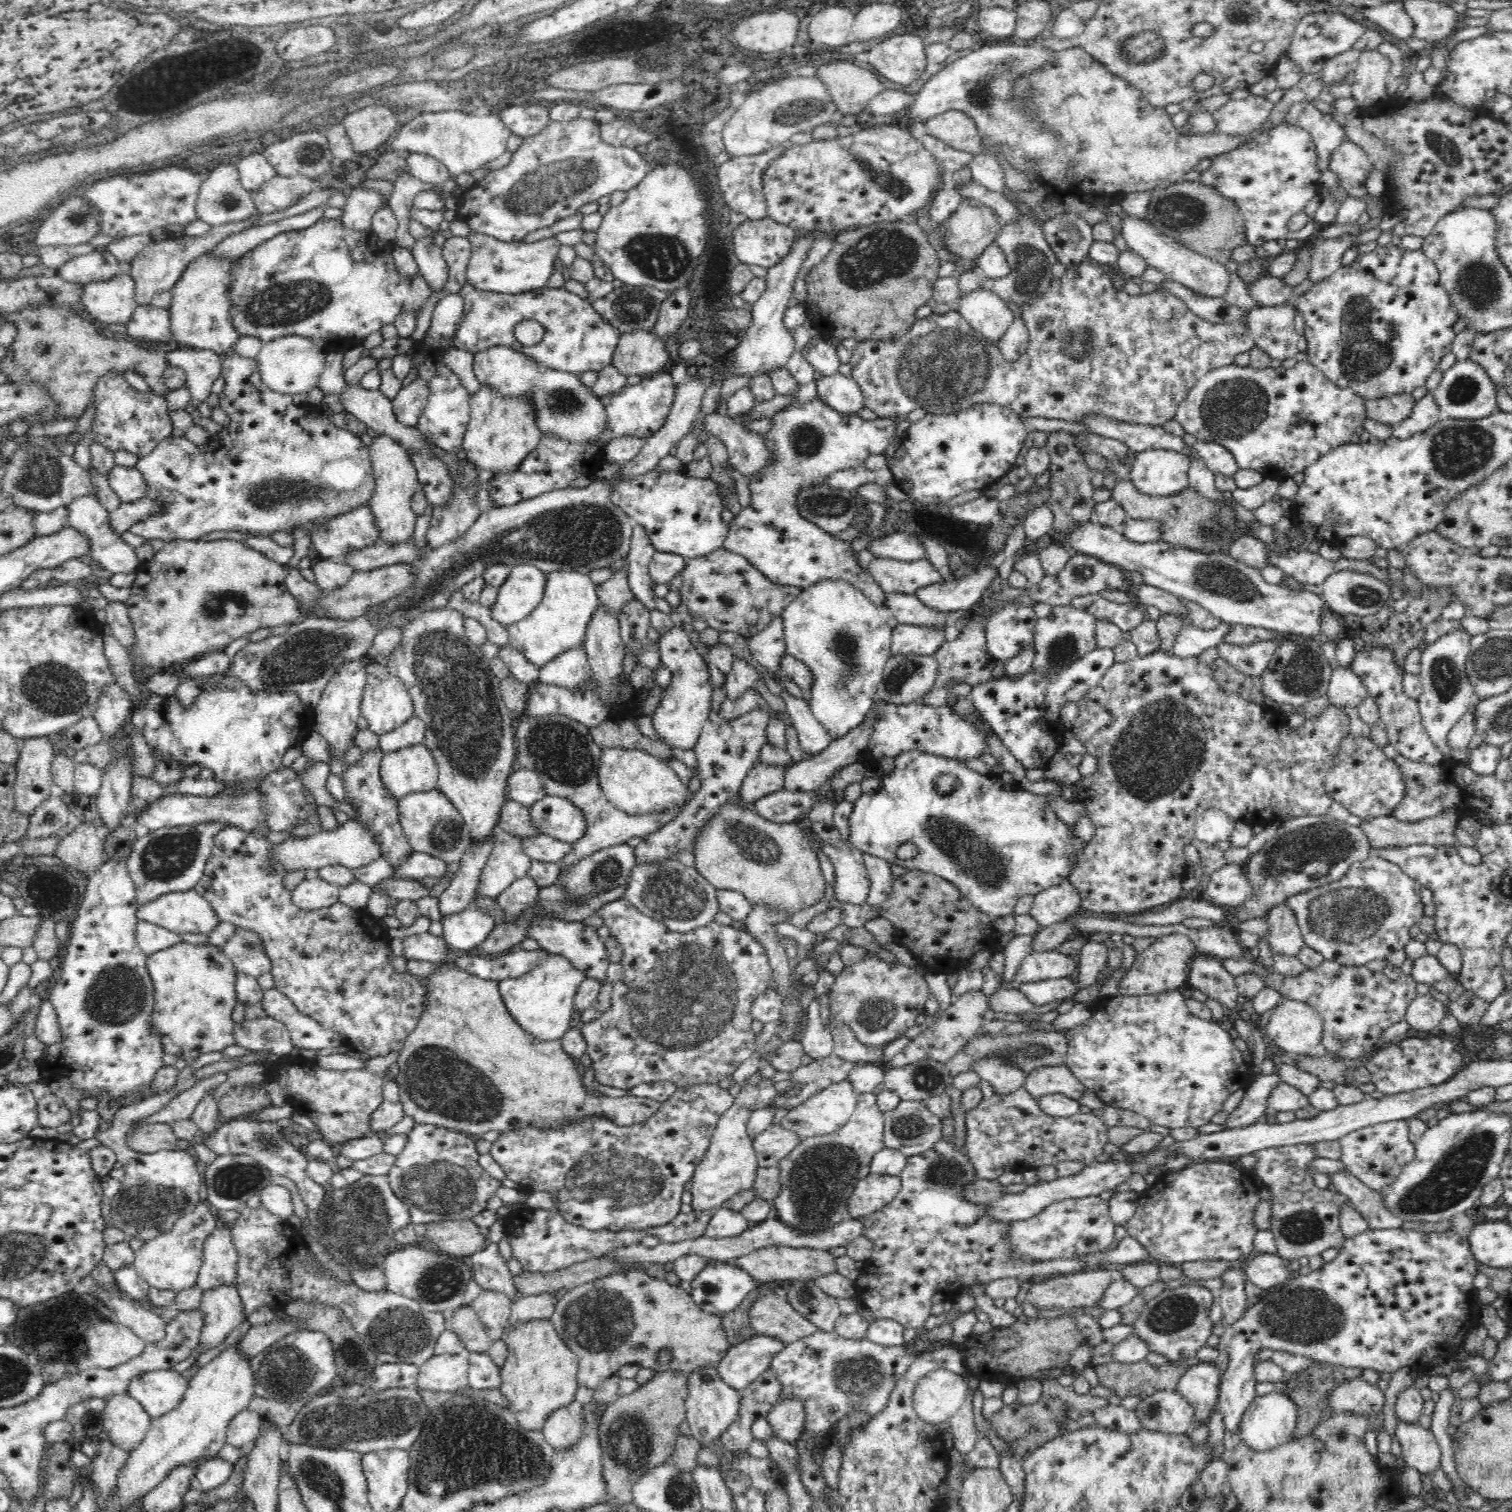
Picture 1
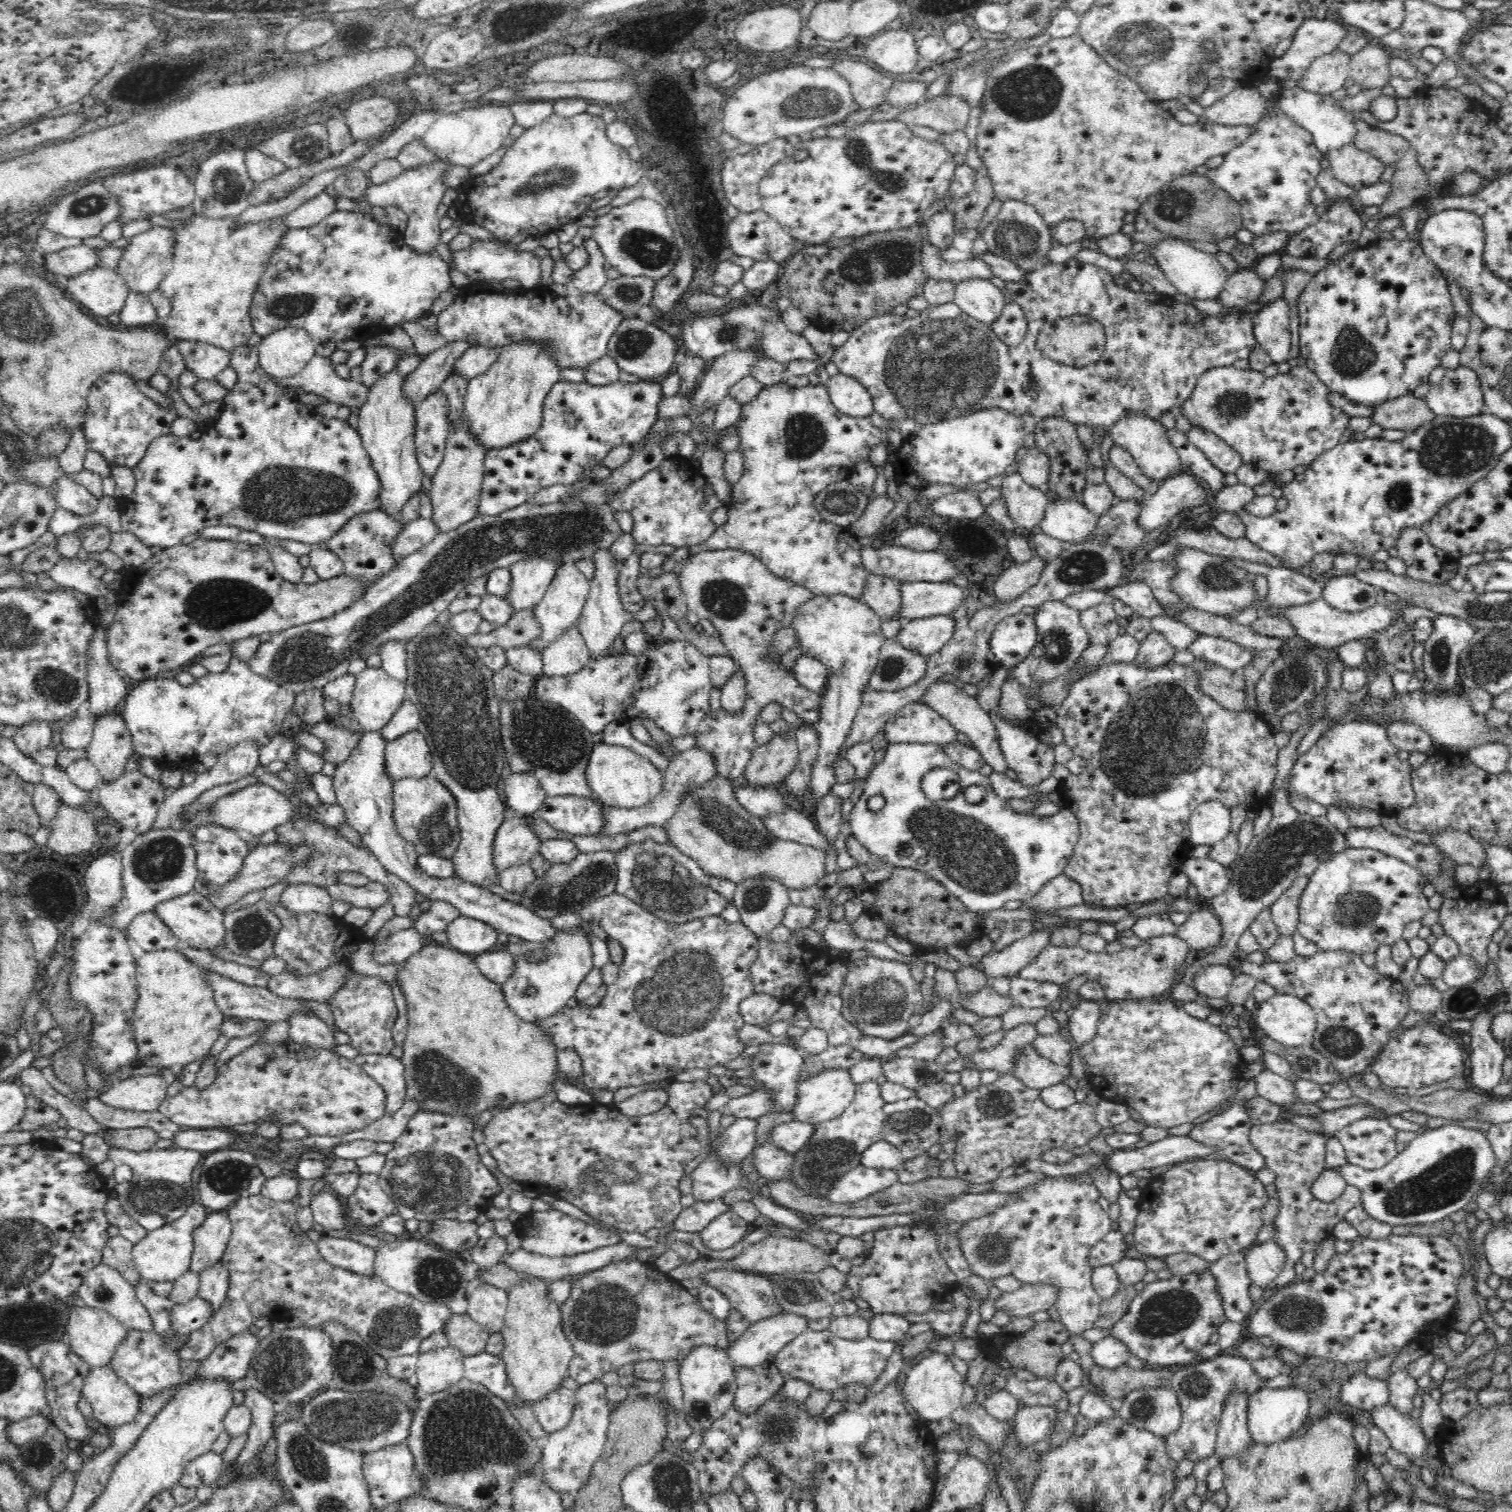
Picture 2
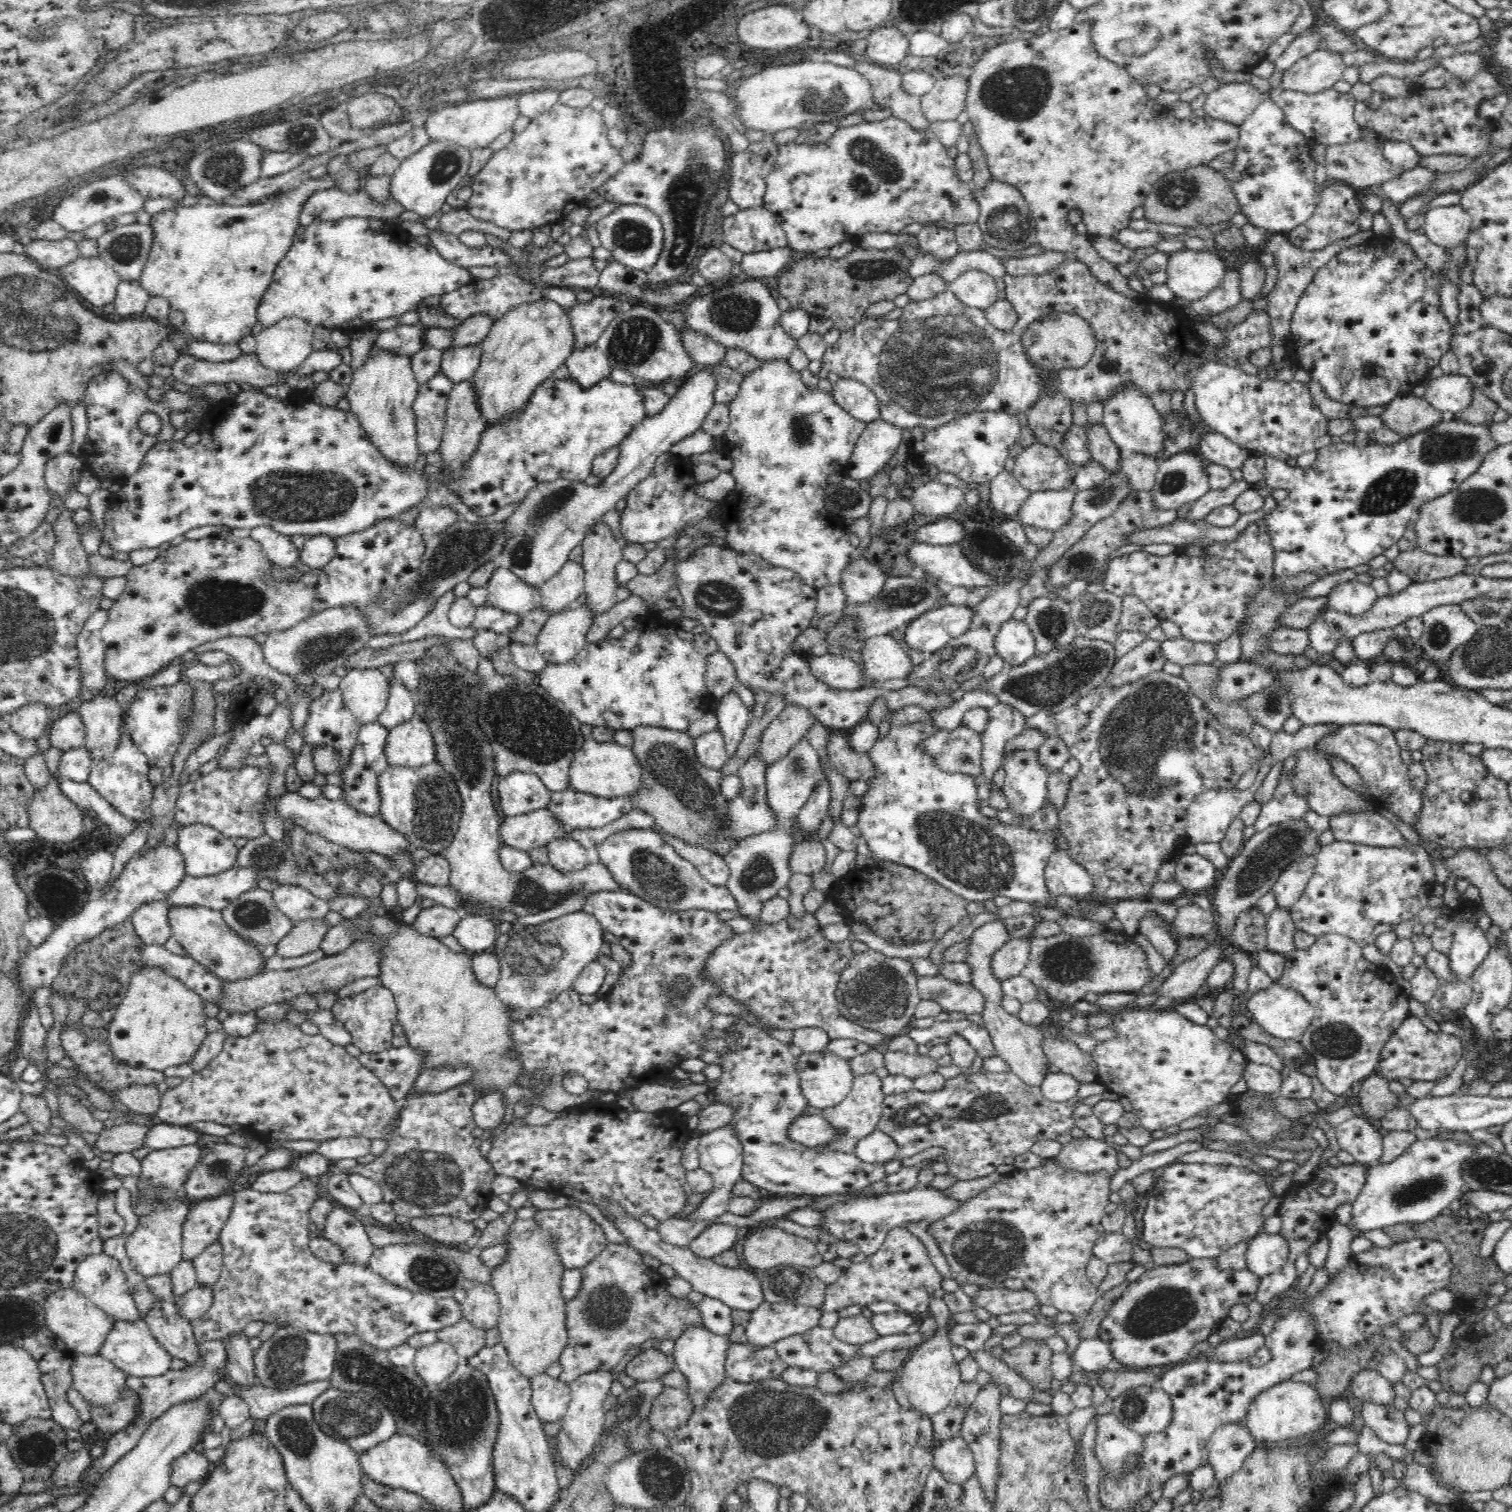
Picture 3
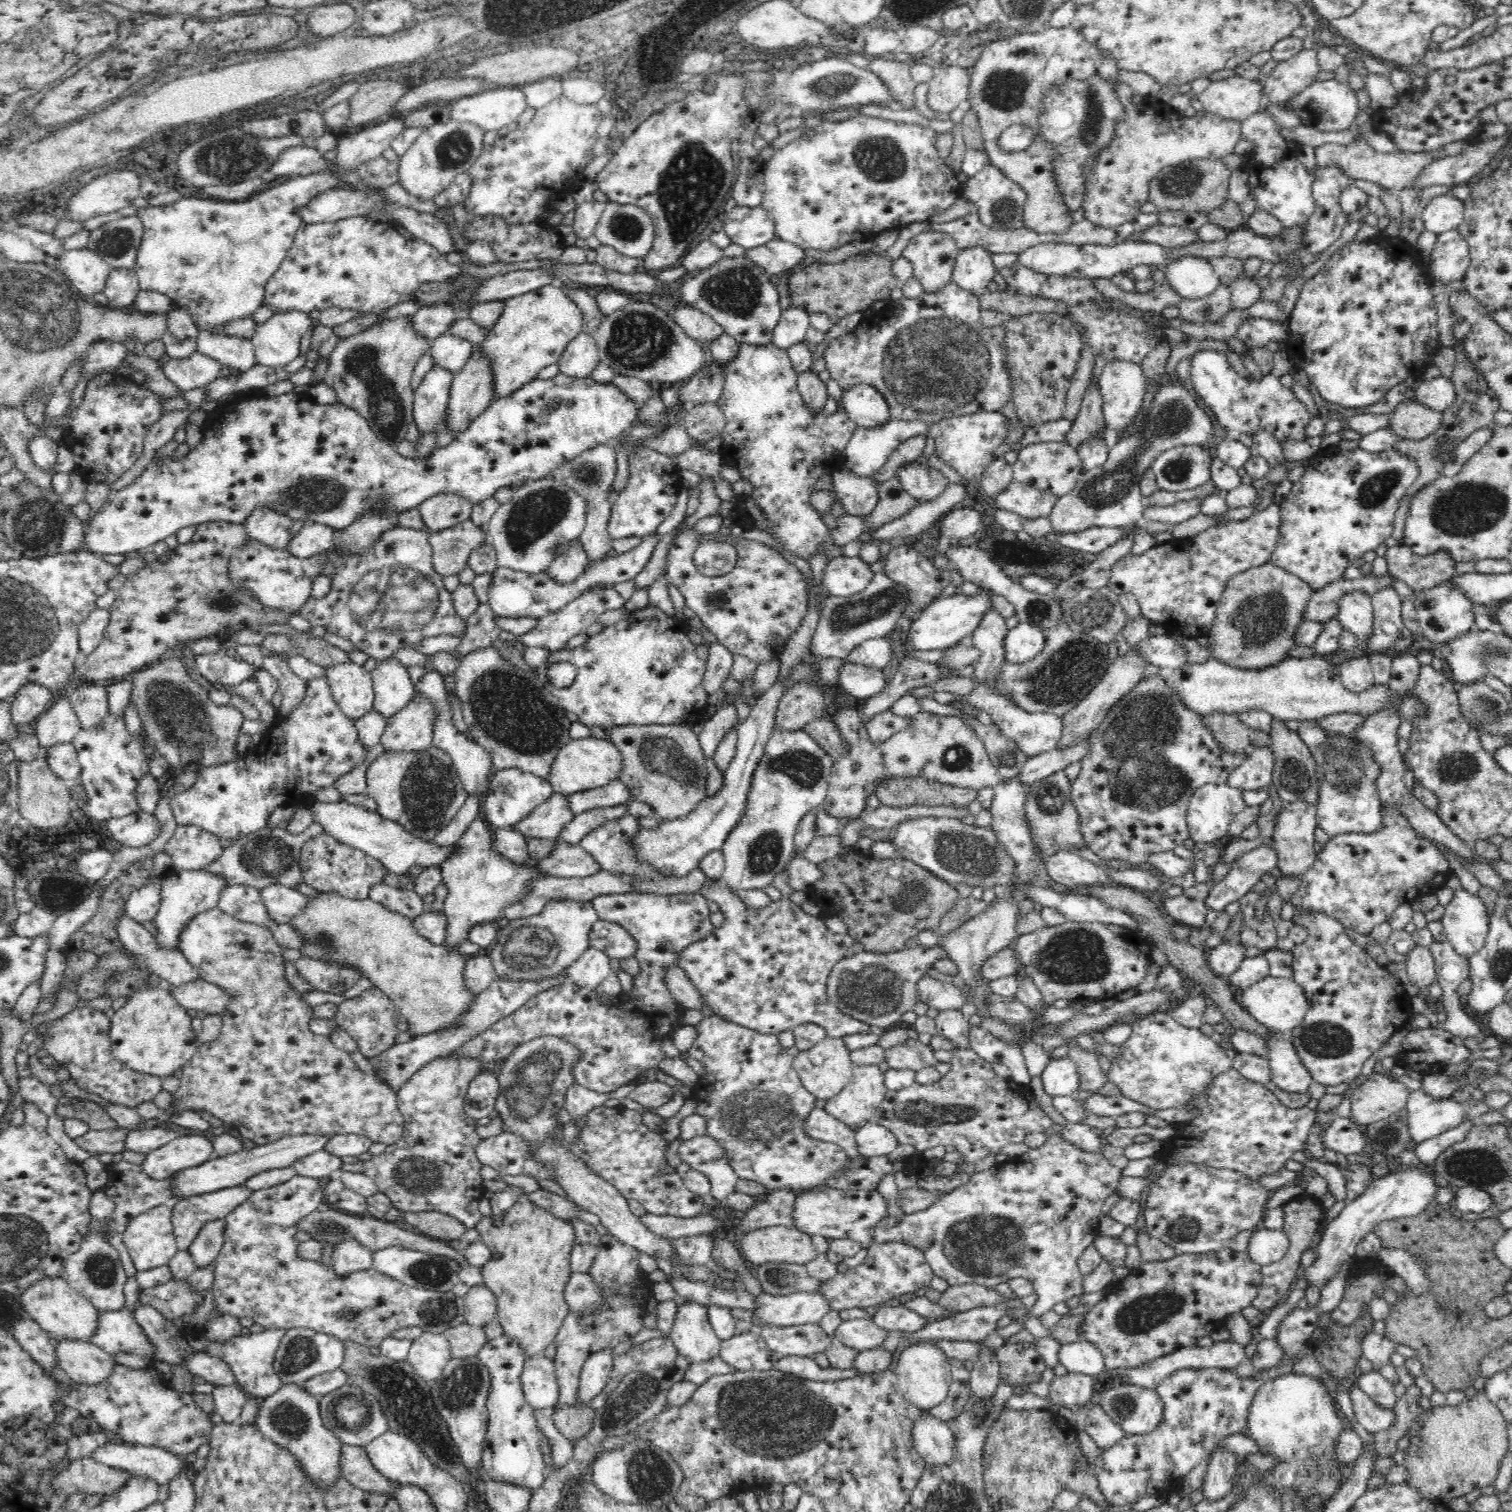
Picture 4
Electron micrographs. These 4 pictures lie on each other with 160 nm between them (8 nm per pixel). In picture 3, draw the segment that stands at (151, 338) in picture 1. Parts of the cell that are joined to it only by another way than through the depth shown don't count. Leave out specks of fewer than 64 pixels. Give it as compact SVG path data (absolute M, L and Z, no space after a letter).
M121 280L113 302L114 314L124 316L126 319L143 317L144 308L146 308L149 298L150 294L142 289L140 282Z

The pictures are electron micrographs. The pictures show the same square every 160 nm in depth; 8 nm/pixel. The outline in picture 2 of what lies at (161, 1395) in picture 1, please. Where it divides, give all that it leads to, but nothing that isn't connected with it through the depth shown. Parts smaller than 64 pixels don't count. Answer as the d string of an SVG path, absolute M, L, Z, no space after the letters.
M129 1329L110 1366L140 1396L154 1396L182 1382L184 1376L180 1370L180 1362L178 1351L170 1350L156 1331Z

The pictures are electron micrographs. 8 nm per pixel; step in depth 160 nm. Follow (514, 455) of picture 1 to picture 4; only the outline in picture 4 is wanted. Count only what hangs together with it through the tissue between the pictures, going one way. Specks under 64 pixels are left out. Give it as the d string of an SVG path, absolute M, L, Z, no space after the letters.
M546 284L538 290L530 291L504 301L504 308L495 325L486 333L481 343L474 345L481 355L490 362L494 377L494 393L496 399L507 398L520 390L526 383L537 378L538 372L550 364L557 364L562 352L580 332L583 332L583 312L565 293L563 286Z

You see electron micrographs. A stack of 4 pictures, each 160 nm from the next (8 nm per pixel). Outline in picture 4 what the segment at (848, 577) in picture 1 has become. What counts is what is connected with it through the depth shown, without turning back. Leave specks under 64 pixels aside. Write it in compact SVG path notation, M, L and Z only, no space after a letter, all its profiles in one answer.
M739 343L734 360L726 362L722 367L726 371L726 380L717 404L724 411L726 426L720 434L723 440L721 453L738 467L741 478L752 484L753 491L748 497L760 506L759 509L768 522L774 522L769 530L772 538L778 540L790 554L807 561L818 552L823 552L828 561L842 556L843 546L836 545L830 537L828 526L810 503L810 496L812 492L818 491L816 484L820 476L843 467L845 448L857 429L857 424L850 420L844 408L838 408L832 415L828 415L823 409L812 413L797 388L798 373L793 369L789 354L773 343L765 346Z

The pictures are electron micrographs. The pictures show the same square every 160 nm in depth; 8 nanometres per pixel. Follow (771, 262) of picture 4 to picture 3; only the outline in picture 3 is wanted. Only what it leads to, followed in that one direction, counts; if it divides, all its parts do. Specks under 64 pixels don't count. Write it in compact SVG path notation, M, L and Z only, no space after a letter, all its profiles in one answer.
M786 246L786 248L744 254L741 262L743 277L761 280L778 276L795 253L794 249Z

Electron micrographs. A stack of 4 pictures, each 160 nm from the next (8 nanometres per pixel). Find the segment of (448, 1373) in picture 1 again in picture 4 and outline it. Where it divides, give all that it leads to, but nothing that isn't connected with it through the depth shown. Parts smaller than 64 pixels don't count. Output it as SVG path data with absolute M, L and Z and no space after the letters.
M422 1332L422 1336L411 1341L407 1362L429 1384L442 1374L452 1359L450 1343L443 1333Z

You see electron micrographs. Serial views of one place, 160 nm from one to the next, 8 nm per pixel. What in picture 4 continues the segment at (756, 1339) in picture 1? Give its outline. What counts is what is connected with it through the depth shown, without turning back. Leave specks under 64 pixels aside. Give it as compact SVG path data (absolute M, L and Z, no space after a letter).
M821 1291L792 1292L782 1296L772 1296L764 1292L756 1295L756 1308L753 1310L755 1322L769 1326L800 1326L808 1323L818 1323L831 1309Z

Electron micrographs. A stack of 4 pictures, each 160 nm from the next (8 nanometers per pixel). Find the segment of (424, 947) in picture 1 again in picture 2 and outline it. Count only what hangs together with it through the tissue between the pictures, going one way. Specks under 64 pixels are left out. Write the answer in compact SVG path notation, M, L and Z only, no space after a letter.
M414 927L392 933L387 939L378 942L372 939L375 947L372 952L374 960L380 965L400 964L408 958L418 954L424 944L431 939L420 934Z

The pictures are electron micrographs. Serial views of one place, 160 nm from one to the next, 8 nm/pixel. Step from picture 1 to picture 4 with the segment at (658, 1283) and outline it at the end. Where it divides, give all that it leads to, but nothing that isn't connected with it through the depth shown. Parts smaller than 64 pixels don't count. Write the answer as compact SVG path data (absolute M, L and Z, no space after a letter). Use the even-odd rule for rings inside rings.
M610 1233L601 1237L597 1255L589 1270L593 1281L604 1290L603 1303L596 1312L581 1315L569 1311L553 1341L556 1346L555 1366L560 1394L558 1407L577 1404L579 1380L584 1364L593 1353L604 1348L614 1348L642 1330L646 1298L652 1292L654 1282L647 1279L638 1265L640 1251L620 1242ZM619 1292L619 1295L613 1294Z

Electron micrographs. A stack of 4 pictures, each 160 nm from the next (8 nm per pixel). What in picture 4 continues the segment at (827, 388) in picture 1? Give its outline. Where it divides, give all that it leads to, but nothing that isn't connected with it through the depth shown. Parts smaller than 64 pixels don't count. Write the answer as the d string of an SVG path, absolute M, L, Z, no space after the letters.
M858 383L847 391L840 406L858 427L872 428L892 419L888 402L873 386Z

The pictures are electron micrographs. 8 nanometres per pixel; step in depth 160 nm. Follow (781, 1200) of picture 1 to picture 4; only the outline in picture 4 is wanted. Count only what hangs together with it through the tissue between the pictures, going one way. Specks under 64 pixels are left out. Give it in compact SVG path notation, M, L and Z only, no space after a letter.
M876 1064L853 1066L851 1082L826 1102L825 1110L852 1130L864 1127L883 1102L888 1088Z

